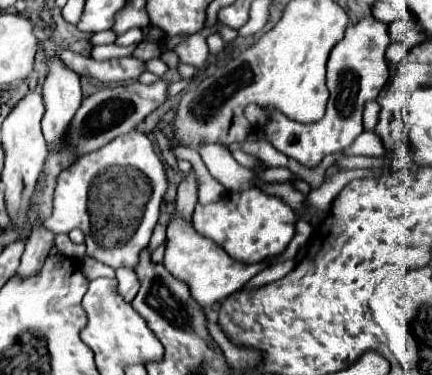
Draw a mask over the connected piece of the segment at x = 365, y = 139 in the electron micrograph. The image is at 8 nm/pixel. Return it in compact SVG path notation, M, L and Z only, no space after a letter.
M363 131L352 143L352 145L343 151L345 156L383 156L386 150L380 138L373 132Z

